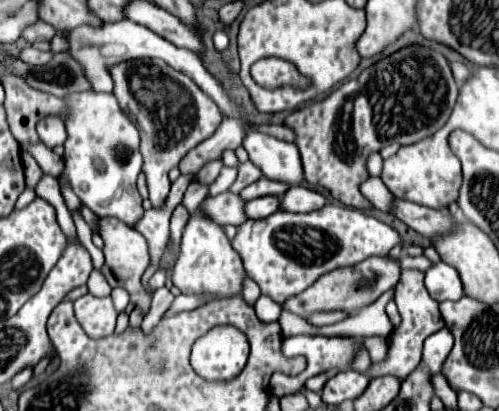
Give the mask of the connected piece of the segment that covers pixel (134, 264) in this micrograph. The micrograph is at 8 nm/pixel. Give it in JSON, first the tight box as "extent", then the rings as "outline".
{"extent":[98,219,150,311],"outline":[[[100,219],[98,223],[100,229],[100,237],[104,239],[104,257],[106,257],[106,265],[102,269],[104,277],[108,279],[108,283],[112,287],[124,287],[126,291],[130,291],[130,299],[136,303],[136,307],[142,307],[144,311],[148,311],[150,303],[148,303],[148,295],[140,283],[142,273],[150,267],[150,251],[148,251],[148,243],[144,239],[142,233],[138,233],[136,229],[118,223],[118,219]]]}

